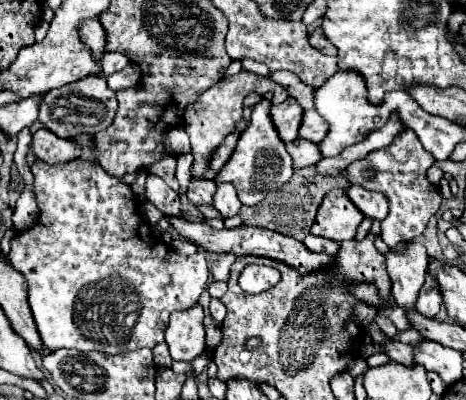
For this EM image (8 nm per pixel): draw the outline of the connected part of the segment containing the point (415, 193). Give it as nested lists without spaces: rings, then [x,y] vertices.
[[[406,130],[406,134],[400,134],[392,146],[386,150],[374,150],[370,158],[364,158],[362,162],[354,162],[350,170],[346,170],[346,178],[350,184],[360,184],[366,186],[368,190],[376,190],[386,194],[390,212],[382,222],[382,232],[380,238],[394,248],[398,242],[410,242],[412,238],[420,236],[430,220],[440,208],[440,188],[432,186],[426,180],[426,170],[434,164],[434,156],[426,154],[422,142],[414,134],[414,130]]]

